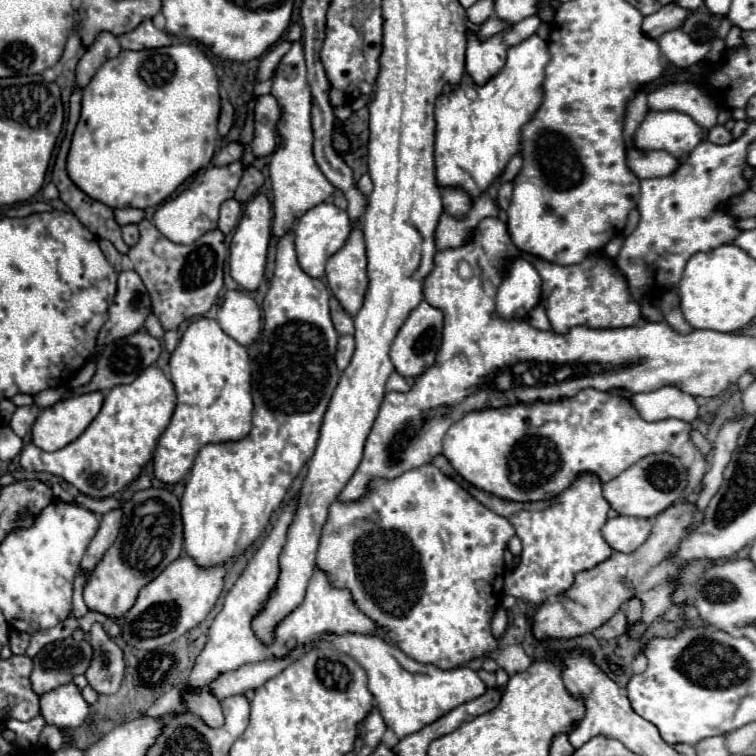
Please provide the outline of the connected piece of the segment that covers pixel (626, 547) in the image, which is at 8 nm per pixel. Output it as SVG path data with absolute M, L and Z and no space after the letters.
M615 517L603 527L603 537L611 549L621 553L631 553L645 543L651 533L651 521L641 517Z

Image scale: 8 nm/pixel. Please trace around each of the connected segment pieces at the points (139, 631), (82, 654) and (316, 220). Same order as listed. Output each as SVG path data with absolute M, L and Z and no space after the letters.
M185 555L175 559L161 575L139 591L135 605L125 613L121 623L121 637L125 645L141 651L153 651L197 627L217 603L223 589L223 575L225 567L221 565L201 569Z
M73 637L45 645L39 655L33 657L31 687L37 695L43 695L59 685L71 683L75 675L85 673L91 661L93 649L89 641L75 641Z
M319 203L311 207L295 225L295 251L301 269L315 279L321 279L325 275L325 265L331 255L335 255L347 241L351 233L351 223L347 217L347 211L341 211L333 203Z

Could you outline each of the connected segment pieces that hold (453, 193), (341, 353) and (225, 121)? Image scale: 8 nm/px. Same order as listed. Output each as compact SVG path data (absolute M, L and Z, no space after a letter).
M445 189L443 191L443 207L449 215L463 217L471 209L469 197L459 189Z
M351 335L339 337L339 345L337 345L337 353L335 353L335 363L337 363L339 371L343 371L349 365L353 351L355 351L355 339Z
M225 101L223 109L221 109L221 117L219 117L219 135L225 137L231 129L231 125L233 125L233 107L229 101Z

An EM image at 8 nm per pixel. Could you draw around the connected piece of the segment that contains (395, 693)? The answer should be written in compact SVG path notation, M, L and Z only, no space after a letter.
M325 635L325 639L357 659L361 667L369 675L369 691L373 693L379 711L385 719L385 723L395 731L399 739L417 733L421 727L437 721L441 715L453 711L455 707L473 701L481 697L487 687L479 679L479 675L469 667L457 667L457 669L439 669L435 665L423 665L407 657L397 645L389 643L383 637L371 637L371 635Z

